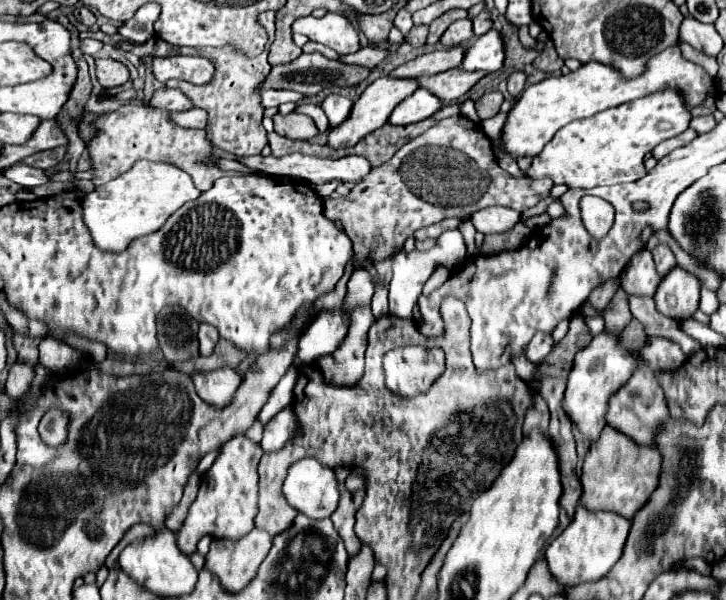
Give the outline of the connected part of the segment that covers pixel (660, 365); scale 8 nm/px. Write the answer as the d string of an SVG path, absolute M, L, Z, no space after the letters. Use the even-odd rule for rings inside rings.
M651 337L649 343L639 349L639 353L645 357L645 361L649 361L651 369L675 369L687 359L677 343L663 337Z

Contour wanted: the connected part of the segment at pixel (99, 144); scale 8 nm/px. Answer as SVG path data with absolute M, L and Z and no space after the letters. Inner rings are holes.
M167 87L159 89L151 99L151 107L153 109L147 109L143 105L139 105L139 107L129 105L129 107L121 107L117 111L105 113L97 119L97 135L89 143L93 171L95 171L95 177L93 177L95 187L129 171L131 165L139 159L165 161L165 163L173 163L173 165L181 167L183 171L187 171L193 177L193 183L199 191L207 191L215 183L215 179L227 175L221 169L205 167L199 163L201 159L213 155L211 153L213 145L207 141L203 129L183 129L169 121L169 117L167 117L169 111L181 111L181 109L193 107L193 103L179 89L167 89Z

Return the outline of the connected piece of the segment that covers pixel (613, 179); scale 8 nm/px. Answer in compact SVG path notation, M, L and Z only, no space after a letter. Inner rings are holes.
M673 89L623 103L591 119L581 119L559 129L533 159L527 175L531 179L549 177L555 185L567 185L569 189L593 189L599 185L637 181L645 175L645 155L661 141L683 133L689 127L689 119L691 113L685 109L681 95Z

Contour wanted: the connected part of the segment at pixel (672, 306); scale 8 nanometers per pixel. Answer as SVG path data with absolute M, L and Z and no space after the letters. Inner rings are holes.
M677 265L661 279L655 291L655 307L671 319L691 319L699 307L699 287L699 279Z

